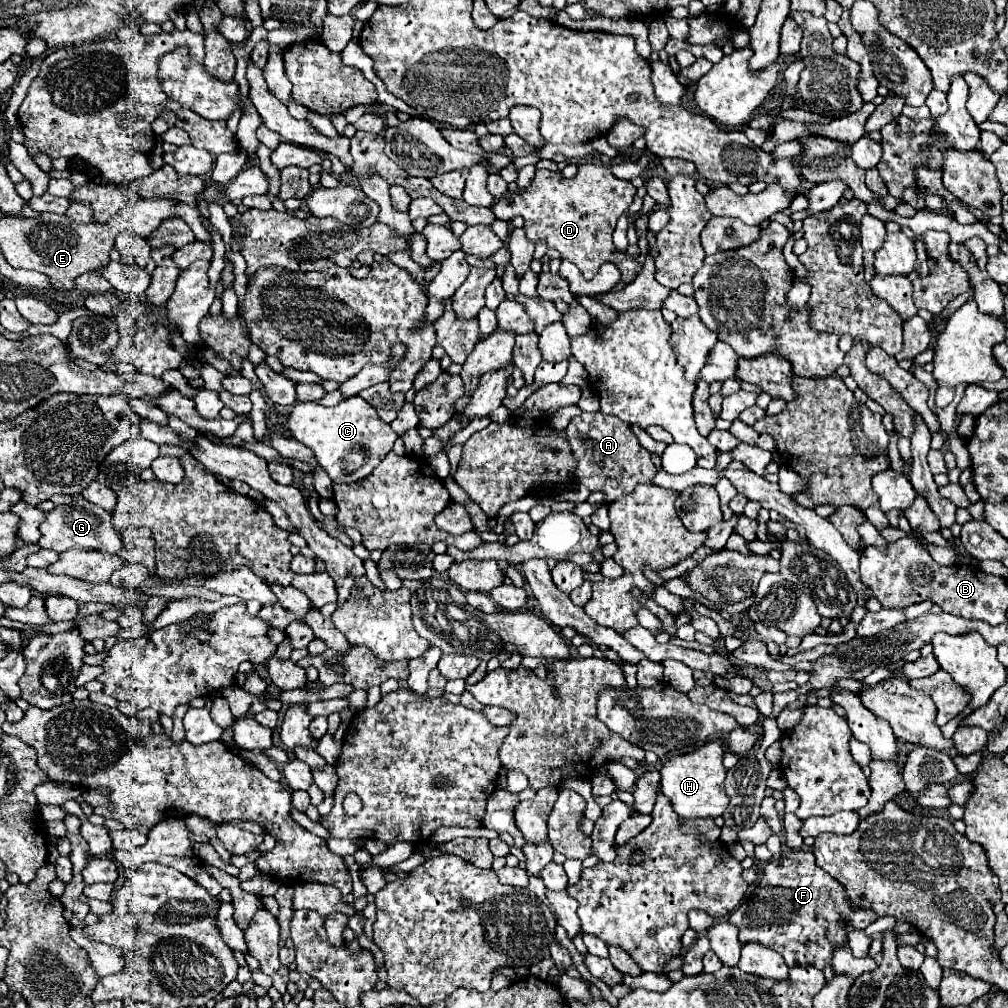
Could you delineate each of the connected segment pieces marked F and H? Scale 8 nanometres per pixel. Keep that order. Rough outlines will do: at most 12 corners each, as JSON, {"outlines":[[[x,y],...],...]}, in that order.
{"outlines":[[[811,850],[767,862],[727,922],[823,970],[877,920]],[[723,746],[673,756],[661,766],[661,792],[687,820],[717,818]]]}

